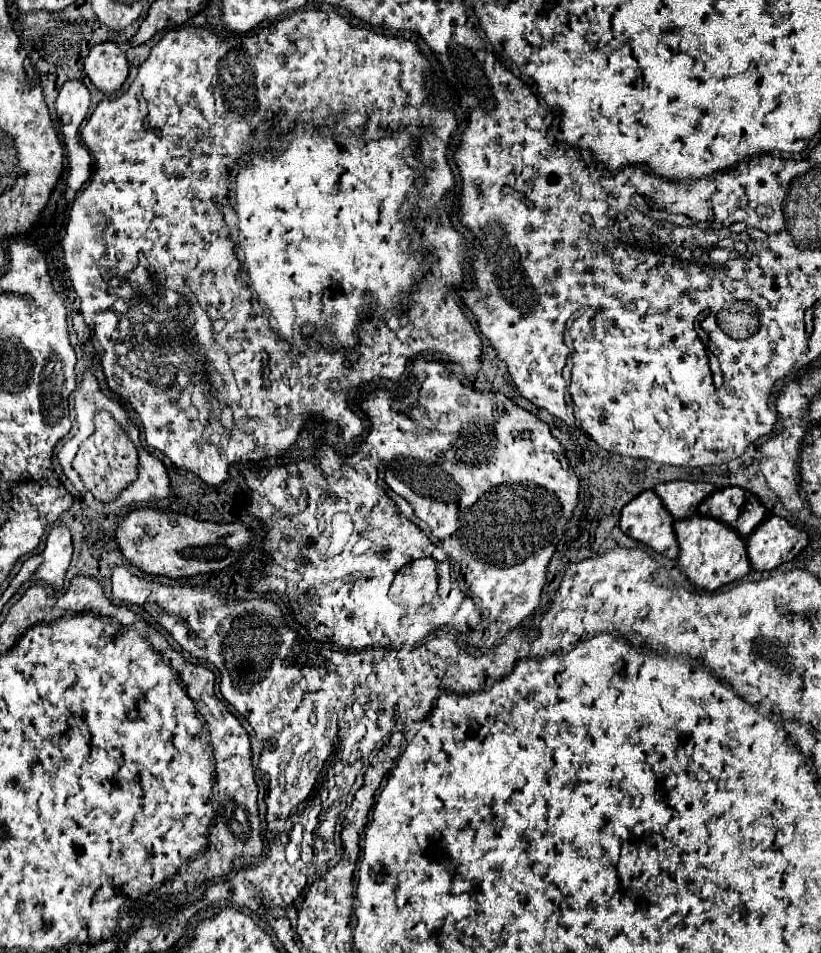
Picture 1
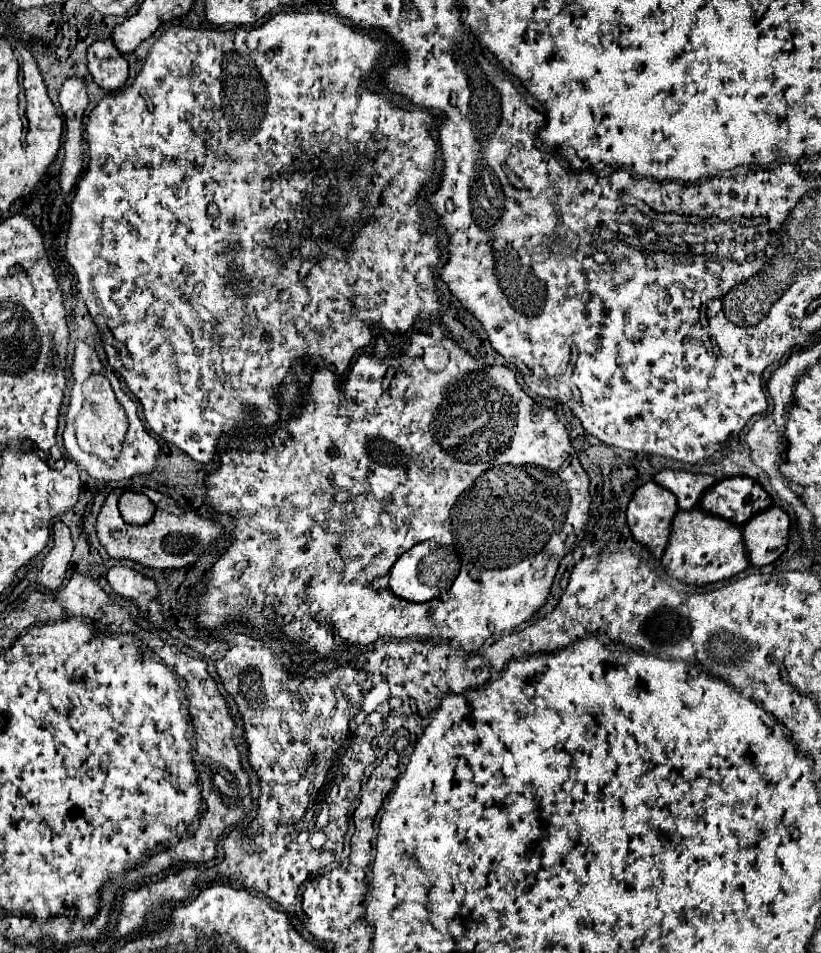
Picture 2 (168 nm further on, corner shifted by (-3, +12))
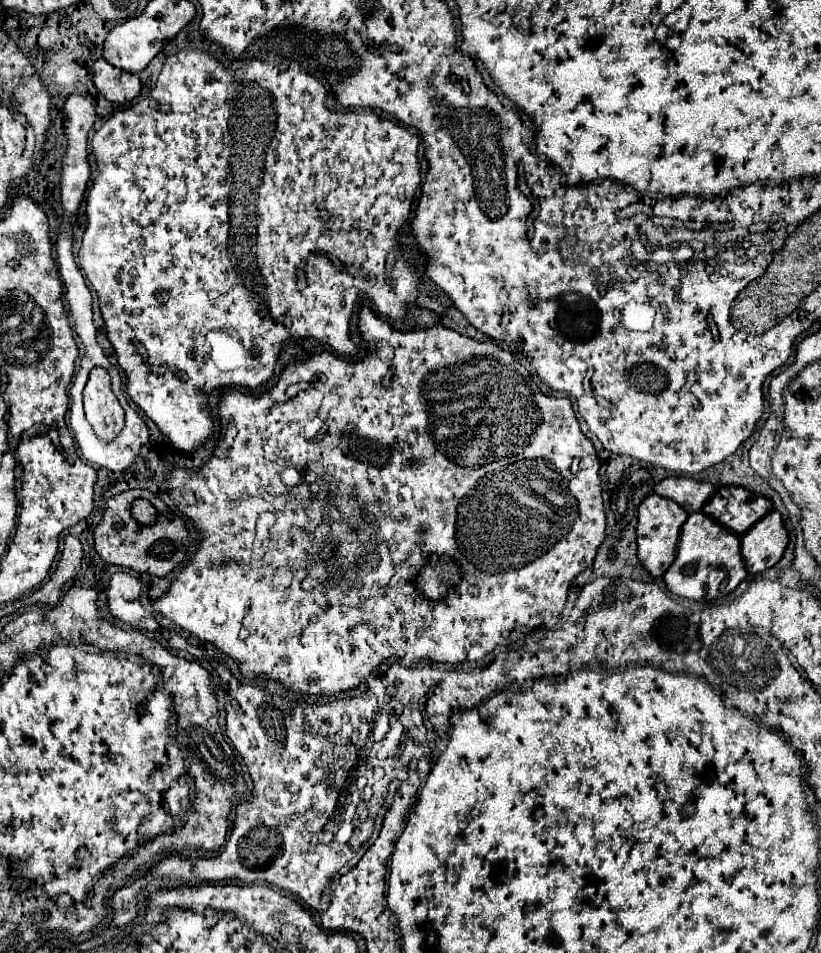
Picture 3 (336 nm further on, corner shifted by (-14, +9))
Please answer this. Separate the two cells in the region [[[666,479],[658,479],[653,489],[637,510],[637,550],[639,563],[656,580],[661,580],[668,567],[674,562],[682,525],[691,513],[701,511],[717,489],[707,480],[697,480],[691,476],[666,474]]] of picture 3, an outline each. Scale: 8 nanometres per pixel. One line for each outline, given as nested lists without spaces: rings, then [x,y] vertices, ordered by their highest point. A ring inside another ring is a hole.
[[[675,474],[666,475],[669,477],[656,481],[653,493],[674,500],[683,508],[683,511],[689,514],[701,511],[717,489],[707,480],[699,481],[691,476]]]
[[[650,493],[637,510],[637,550],[639,563],[656,580],[661,580],[668,567],[674,562],[682,525],[688,520],[689,513],[683,511],[672,499]]]

